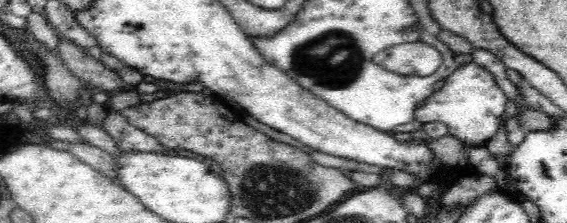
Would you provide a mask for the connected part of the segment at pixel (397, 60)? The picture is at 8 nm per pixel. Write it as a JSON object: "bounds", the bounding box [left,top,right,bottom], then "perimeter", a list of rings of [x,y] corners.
{"bounds":[373,42,443,76],"perimeter":[[[421,42],[402,43],[377,52],[373,60],[400,75],[432,76],[443,62],[438,49]]]}

